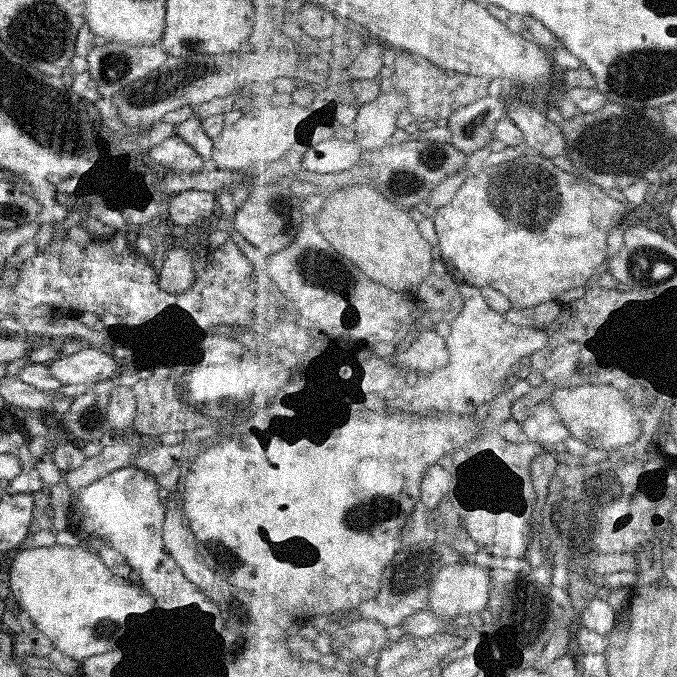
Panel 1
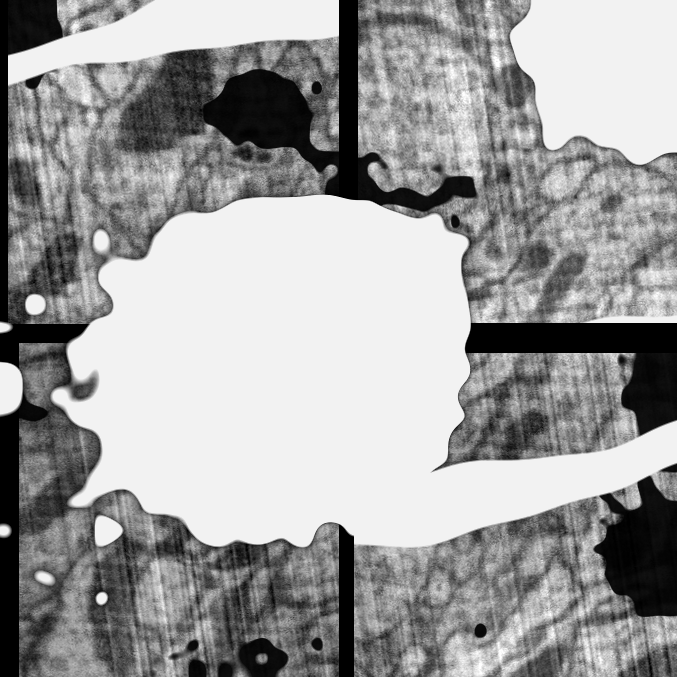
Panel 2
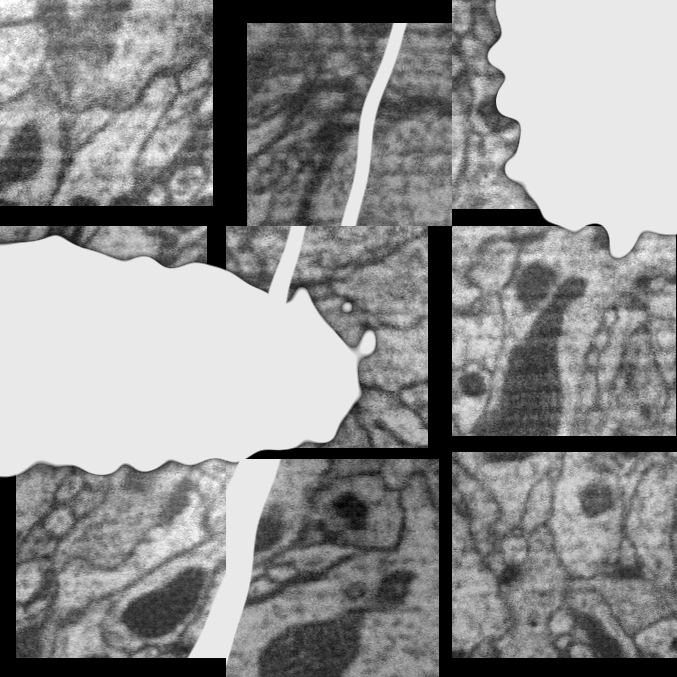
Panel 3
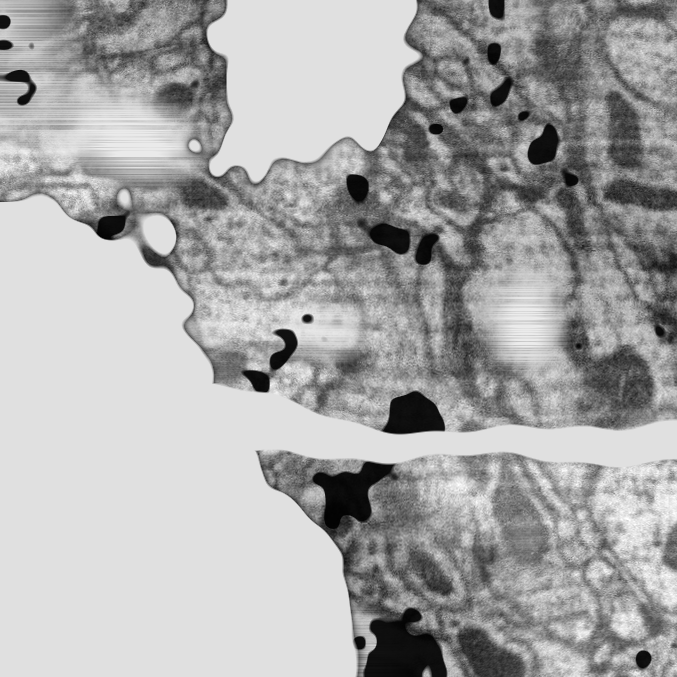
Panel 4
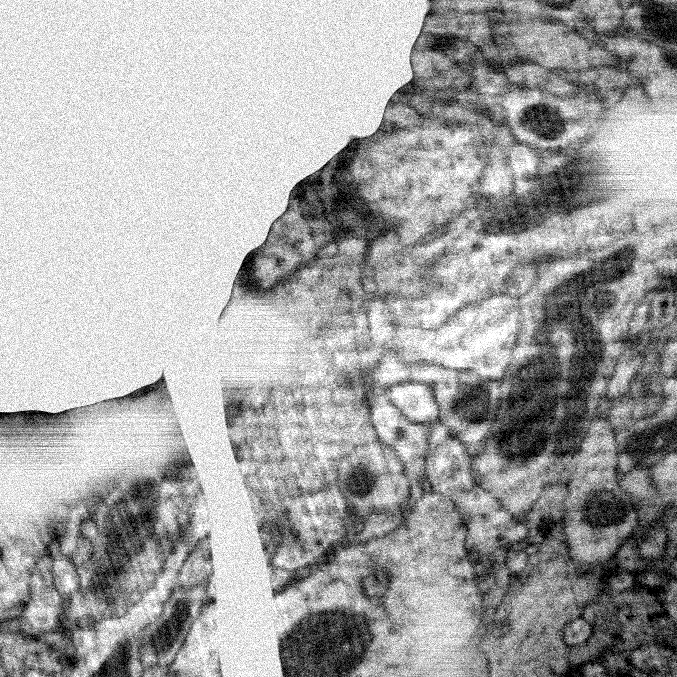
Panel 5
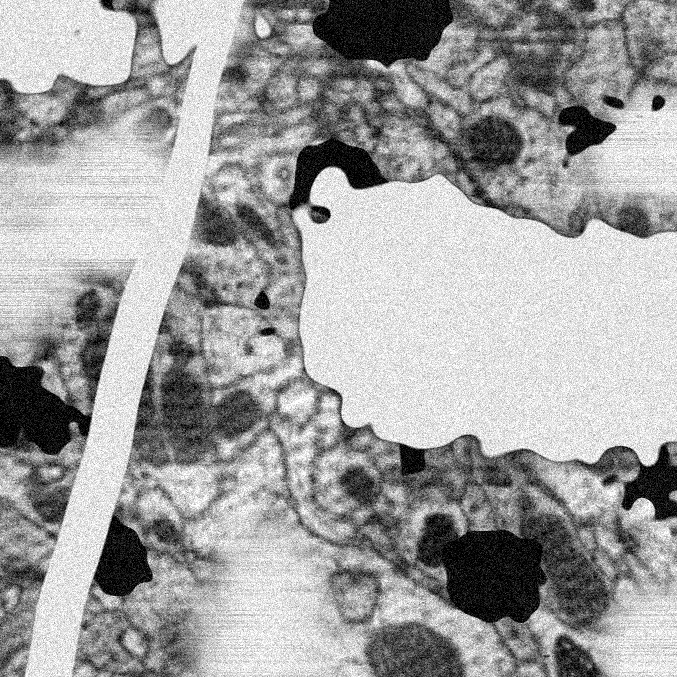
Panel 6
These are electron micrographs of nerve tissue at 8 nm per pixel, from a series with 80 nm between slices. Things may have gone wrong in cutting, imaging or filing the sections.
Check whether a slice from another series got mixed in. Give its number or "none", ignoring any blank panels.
1

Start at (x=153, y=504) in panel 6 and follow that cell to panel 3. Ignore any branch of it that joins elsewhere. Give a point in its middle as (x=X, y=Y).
(x=539, y=509)

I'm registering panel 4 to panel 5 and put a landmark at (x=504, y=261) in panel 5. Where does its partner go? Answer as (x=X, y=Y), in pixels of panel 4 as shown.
(x=203, y=237)

